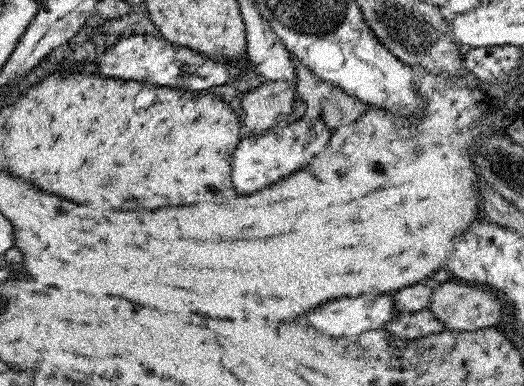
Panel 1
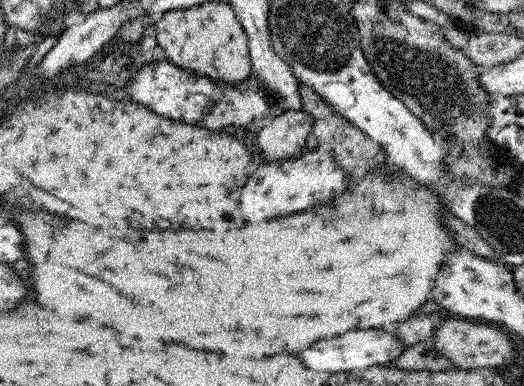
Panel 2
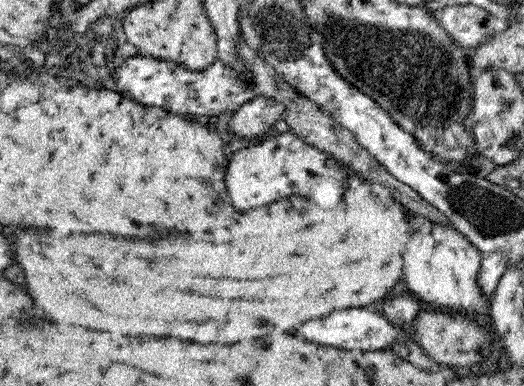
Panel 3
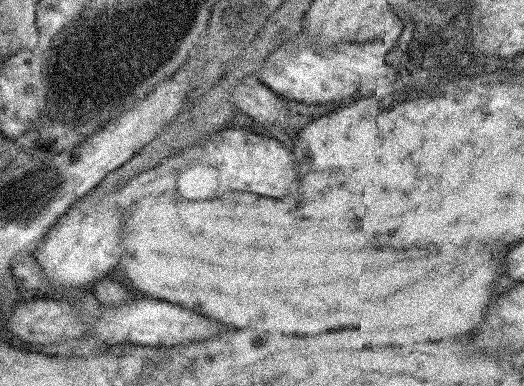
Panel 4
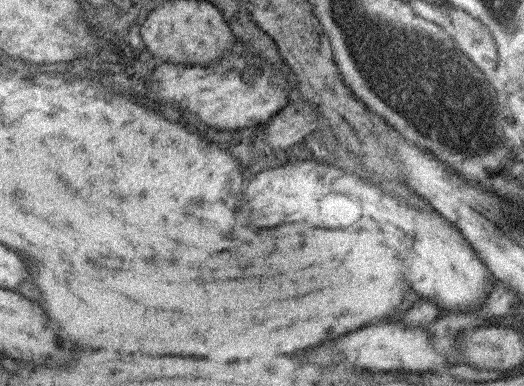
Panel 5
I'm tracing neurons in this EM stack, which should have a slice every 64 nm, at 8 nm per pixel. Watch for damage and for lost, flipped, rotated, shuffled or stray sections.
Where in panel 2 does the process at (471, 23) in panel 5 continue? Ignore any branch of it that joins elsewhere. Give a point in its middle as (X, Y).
(484, 50)

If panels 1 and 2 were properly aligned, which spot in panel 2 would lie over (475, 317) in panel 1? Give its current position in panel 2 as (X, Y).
(472, 355)

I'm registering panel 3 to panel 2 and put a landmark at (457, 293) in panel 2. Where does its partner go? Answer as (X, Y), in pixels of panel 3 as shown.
(428, 280)

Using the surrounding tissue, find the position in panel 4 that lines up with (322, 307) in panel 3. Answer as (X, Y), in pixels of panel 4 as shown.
(201, 302)

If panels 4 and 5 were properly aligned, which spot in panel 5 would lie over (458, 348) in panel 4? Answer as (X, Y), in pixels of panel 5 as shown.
(73, 356)

